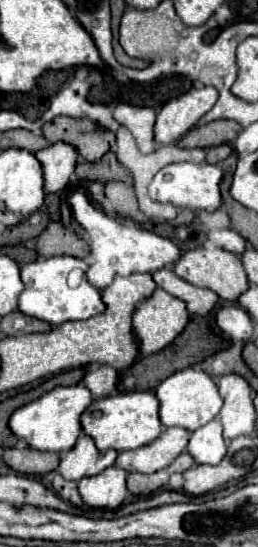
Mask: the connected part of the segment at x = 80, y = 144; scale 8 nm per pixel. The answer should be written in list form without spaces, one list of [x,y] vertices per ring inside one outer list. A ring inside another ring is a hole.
[[[57,116],[43,126],[43,136],[55,142],[71,144],[87,162],[97,162],[115,144],[115,134],[87,118]]]

